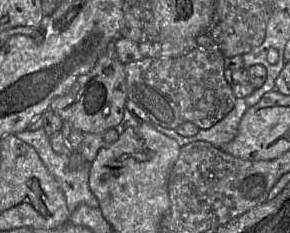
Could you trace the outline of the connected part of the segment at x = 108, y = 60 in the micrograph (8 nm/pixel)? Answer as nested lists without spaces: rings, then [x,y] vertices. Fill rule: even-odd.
[[[111,42],[93,69],[87,74],[81,75],[66,94],[54,98],[49,109],[58,114],[63,122],[70,123],[74,128],[83,133],[100,133],[115,128],[120,124],[124,116],[127,100],[125,65],[117,56],[115,43]]]

